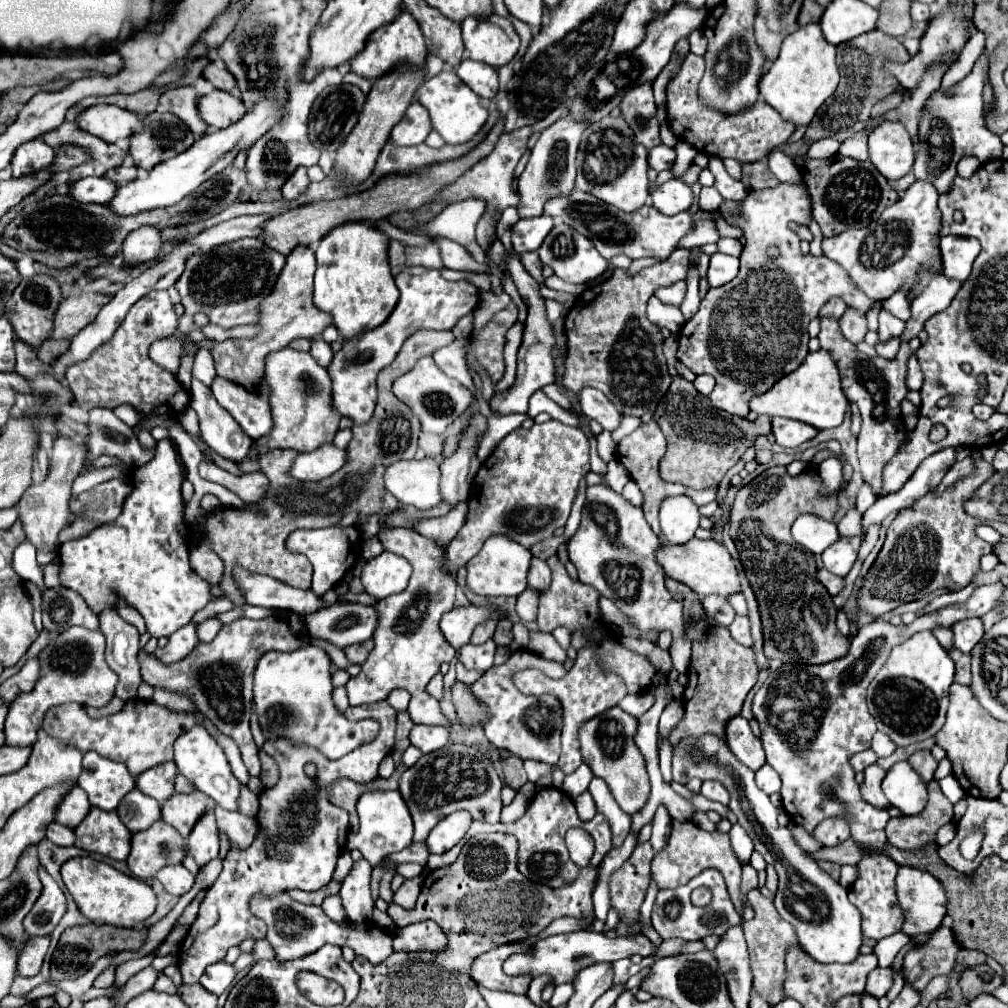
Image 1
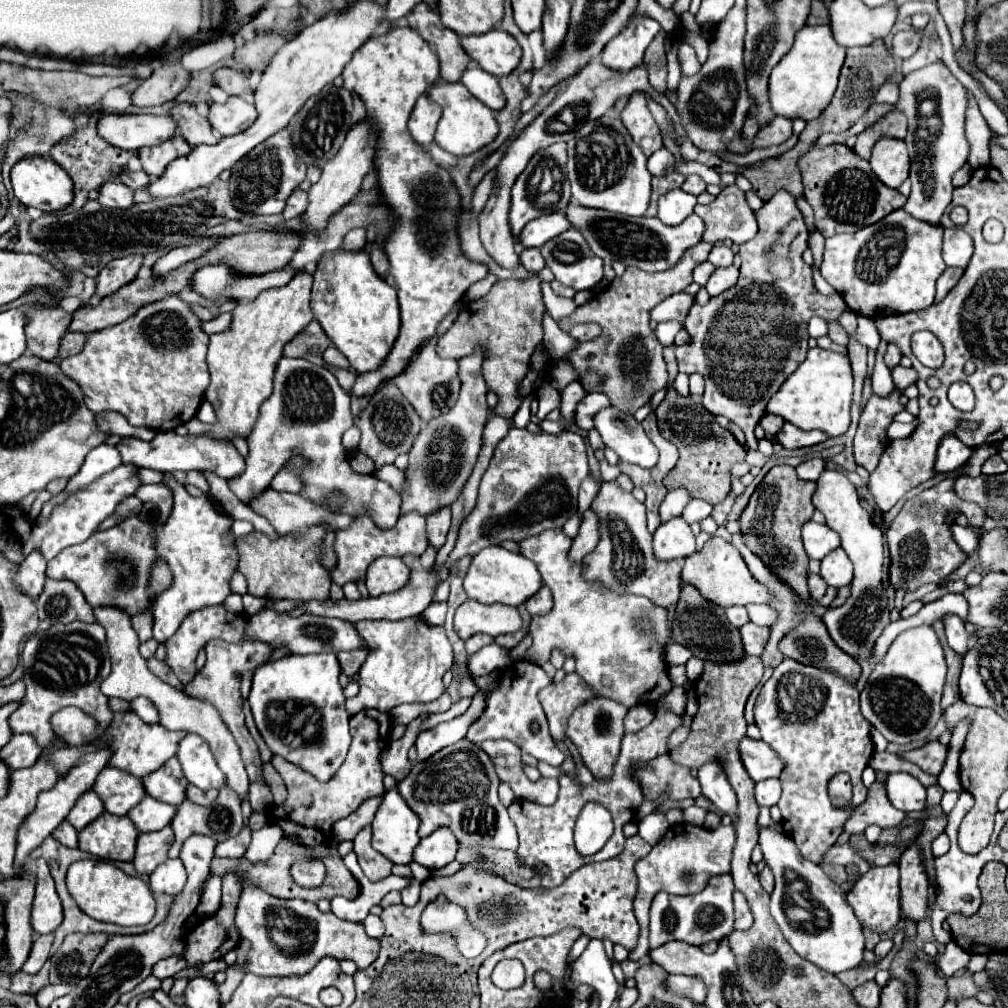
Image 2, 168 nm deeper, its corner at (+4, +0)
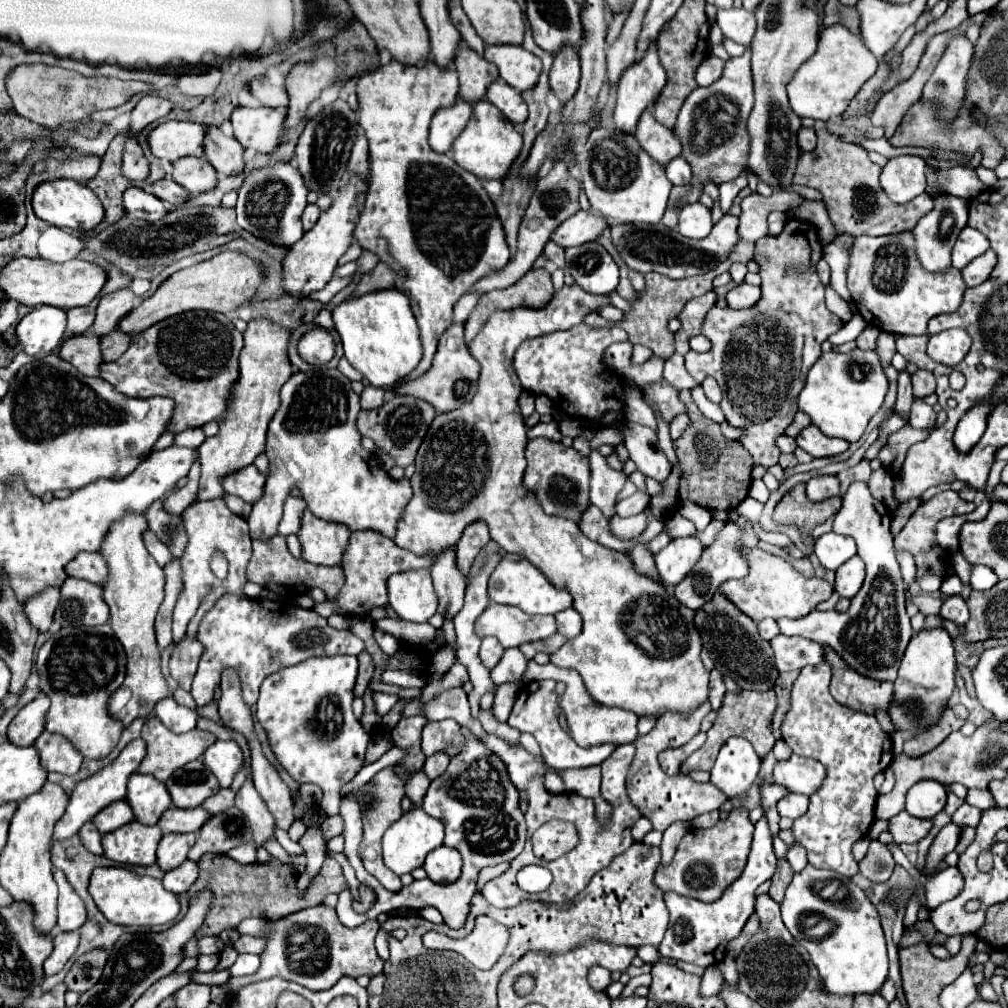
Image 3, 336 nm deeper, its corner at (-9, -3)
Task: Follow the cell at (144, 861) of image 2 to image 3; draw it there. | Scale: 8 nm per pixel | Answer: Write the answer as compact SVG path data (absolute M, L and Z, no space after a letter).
M167 833L157 849L157 865L163 871L179 867L187 859L189 847L195 845L195 833Z

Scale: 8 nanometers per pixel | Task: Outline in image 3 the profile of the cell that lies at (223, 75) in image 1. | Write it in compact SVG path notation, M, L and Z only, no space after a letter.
M253 79L251 81L251 93L265 105L265 107L278 108L284 110L288 107L288 96L284 87L277 89L273 85L269 85L263 79Z

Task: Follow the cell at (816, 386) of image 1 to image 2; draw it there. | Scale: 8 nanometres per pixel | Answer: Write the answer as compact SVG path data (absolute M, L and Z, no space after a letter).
M810 348L806 360L782 384L778 394L766 404L768 414L782 416L802 430L822 430L828 436L842 436L850 426L852 404L852 368L846 356L832 350Z

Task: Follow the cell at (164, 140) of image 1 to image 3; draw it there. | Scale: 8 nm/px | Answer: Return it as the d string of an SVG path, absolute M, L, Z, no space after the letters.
M183 157L173 163L173 181L193 195L207 193L217 187L217 173L203 157Z

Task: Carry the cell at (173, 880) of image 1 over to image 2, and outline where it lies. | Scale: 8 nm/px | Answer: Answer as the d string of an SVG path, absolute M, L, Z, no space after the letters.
M166 860L150 874L150 890L154 894L180 894L186 884L186 868L182 866L182 860Z

